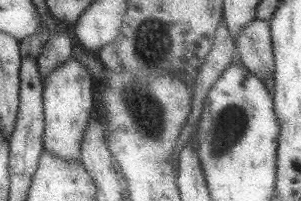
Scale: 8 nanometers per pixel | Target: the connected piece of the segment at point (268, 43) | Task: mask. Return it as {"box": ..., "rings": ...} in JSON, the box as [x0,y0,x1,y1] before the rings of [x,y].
{"box":[235,19,276,82],"rings":[[[256,19],[243,28],[242,32],[238,34],[237,40],[235,40],[239,60],[251,74],[254,74],[257,78],[265,82],[270,76],[274,77],[274,70],[276,69],[271,24],[269,20]]]}

